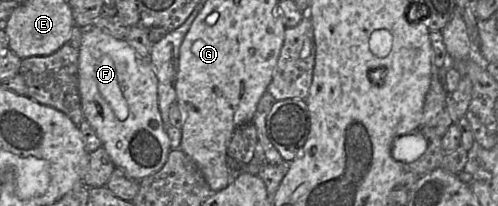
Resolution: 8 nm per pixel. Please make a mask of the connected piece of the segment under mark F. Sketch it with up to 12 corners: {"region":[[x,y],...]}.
{"region":[[90,26],[84,120],[140,181],[171,151],[158,79],[125,39]]}

